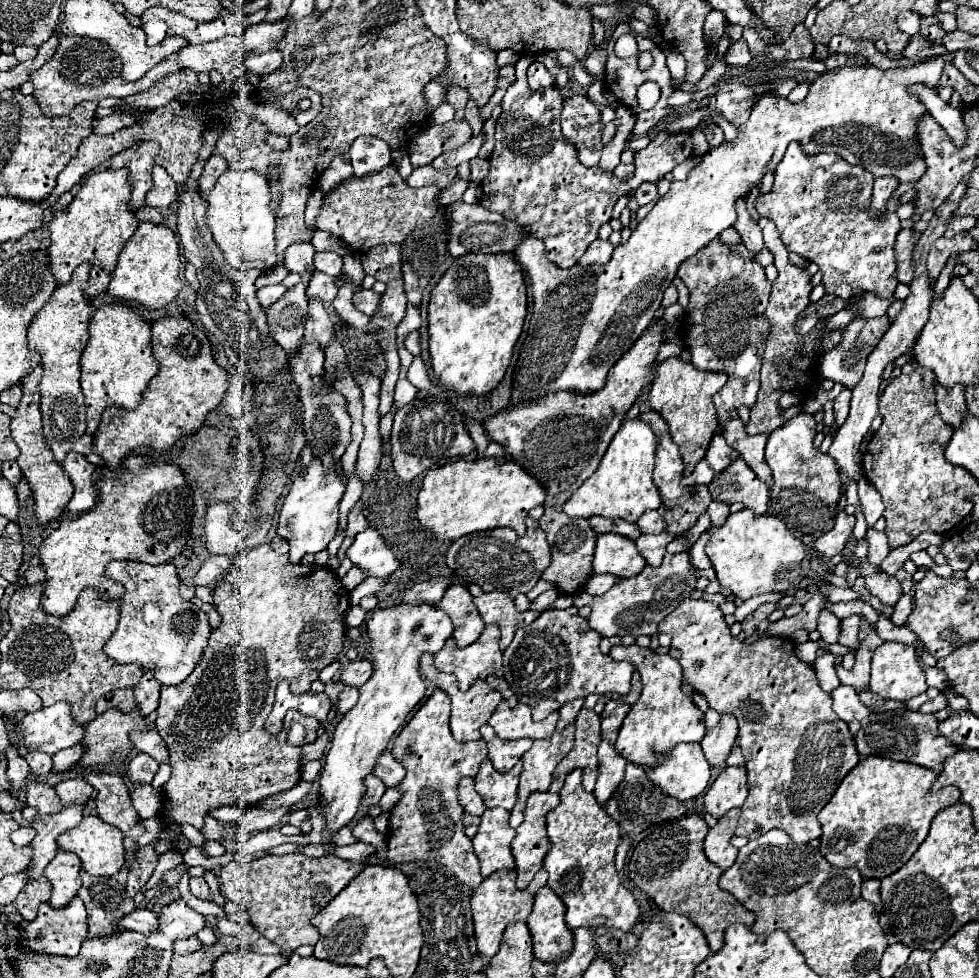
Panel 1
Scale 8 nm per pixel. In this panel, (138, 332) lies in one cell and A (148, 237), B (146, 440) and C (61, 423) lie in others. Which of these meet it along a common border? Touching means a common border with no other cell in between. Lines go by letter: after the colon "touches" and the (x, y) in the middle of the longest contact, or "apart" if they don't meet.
A: touches (125, 301)
B: touches (142, 391)
C: touches (80, 370)

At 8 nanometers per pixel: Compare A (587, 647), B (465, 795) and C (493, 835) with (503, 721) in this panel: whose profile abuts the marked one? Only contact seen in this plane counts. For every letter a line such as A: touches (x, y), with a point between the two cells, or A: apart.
A: touches (531, 712)
B: apart
C: apart

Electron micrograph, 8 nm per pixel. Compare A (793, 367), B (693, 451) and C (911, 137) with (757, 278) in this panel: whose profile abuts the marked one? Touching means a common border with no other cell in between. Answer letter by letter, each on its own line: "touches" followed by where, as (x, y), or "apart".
A: touches (764, 347)
B: touches (714, 393)
C: touches (695, 255)

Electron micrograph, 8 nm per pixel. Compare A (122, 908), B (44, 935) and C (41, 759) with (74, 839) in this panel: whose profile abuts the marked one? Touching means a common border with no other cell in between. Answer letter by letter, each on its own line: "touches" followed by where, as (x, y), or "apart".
A: touches (95, 875)
B: apart
C: apart

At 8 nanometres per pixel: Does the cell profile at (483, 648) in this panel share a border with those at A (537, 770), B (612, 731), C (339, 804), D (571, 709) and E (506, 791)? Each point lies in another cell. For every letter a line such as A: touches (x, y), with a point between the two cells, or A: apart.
A: apart
B: apart
C: touches (443, 645)
D: apart
E: apart

